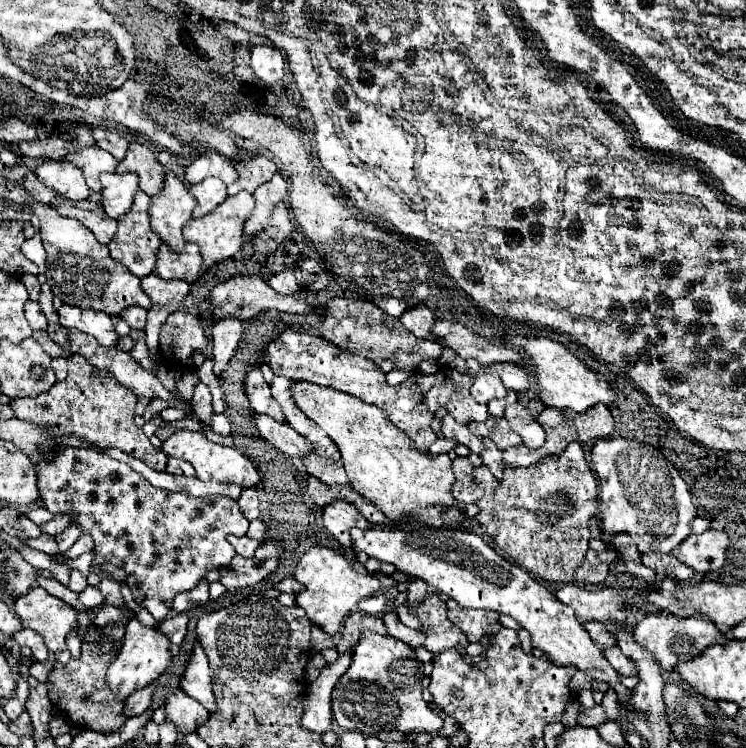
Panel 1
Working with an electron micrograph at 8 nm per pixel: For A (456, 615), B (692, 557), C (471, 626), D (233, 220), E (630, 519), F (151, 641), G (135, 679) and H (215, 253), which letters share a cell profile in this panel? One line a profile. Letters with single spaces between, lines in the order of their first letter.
A C
B
D H
E
F G

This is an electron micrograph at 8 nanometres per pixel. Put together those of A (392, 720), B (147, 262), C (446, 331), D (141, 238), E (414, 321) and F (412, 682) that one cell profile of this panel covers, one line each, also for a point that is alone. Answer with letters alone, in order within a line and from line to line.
A F
B D
C
E

